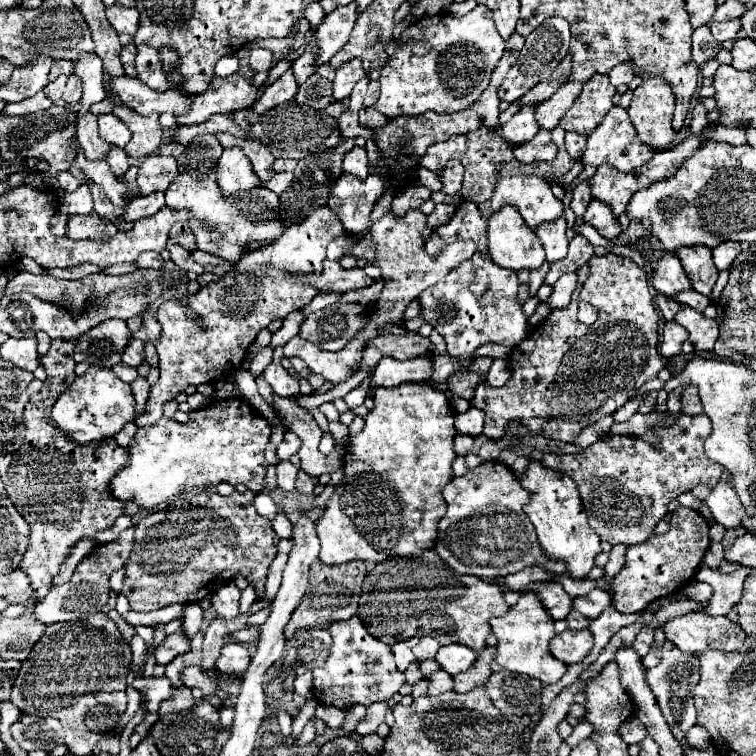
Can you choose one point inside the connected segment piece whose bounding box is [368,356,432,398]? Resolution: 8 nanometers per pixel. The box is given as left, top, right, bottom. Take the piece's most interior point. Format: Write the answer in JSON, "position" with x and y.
{"position":[388,372]}

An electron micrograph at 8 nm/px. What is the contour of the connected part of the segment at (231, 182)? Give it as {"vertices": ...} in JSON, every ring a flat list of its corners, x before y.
{"vertices":[[238,146,222,152,216,166,216,182,222,188,224,196,230,196,238,190,250,190,260,186,248,158,242,154]]}

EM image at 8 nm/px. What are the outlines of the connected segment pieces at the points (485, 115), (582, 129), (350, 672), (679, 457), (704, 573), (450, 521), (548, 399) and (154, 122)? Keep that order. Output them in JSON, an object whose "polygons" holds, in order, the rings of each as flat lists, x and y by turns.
{"polygons":[[[514,32,514,36,510,36,510,40,506,40,506,50,504,50,498,66,494,68,494,74,492,74,492,80,490,80,488,88,482,92,480,100,472,108,456,112,456,114,426,112,426,114,420,114,420,116,398,116,398,118,392,118,386,126,374,130,376,146,380,148,380,162,372,168,372,172,382,176,384,188,406,188,406,186,410,186,412,180,416,178,418,160,420,160,420,156,426,152,426,148,430,144,444,142,452,134,472,132,472,130,476,130,480,126,488,126,488,128,496,128,498,126,498,114,500,114,498,112,498,104,500,104,498,88,500,88,506,72,516,62,522,44,524,44,524,36,518,36,516,32]],[[598,74,582,84,580,96,574,100,572,108,562,116,560,126,568,132,578,132,590,136,590,132,604,120,606,112,614,106,612,98,616,88,610,84,608,74]],[[352,616,350,620,332,622,328,626,328,632,334,640,330,656,322,668,314,670,312,692,320,704,348,710,356,704,370,706,374,702,384,702,400,690,400,686,404,684,404,674,398,672,390,646,374,638,358,616]],[[696,414,696,416,678,416,676,422,672,426,662,426,654,430,658,434,658,446,648,444,644,438,640,436,612,436,612,438,602,438,598,442,594,442,592,446,584,448,578,454,550,454,546,452,542,456,542,464,544,466,552,466,564,474,568,474,576,484,578,484,578,492,582,496,582,504,586,508,590,526,596,530,596,534,610,542,610,544,640,544,644,540,650,538,652,528,656,526,658,520,664,518,664,514,668,512,668,504,682,492,692,490,698,484,706,484,706,486,714,486,720,480,722,474,722,466,714,460,710,460,704,454,704,440,706,436,712,432,712,424,704,414]],[[702,564,694,578,710,584,714,588,714,594,712,594,708,608,704,612,710,616,726,616,730,612,730,608,740,602,742,584,750,572,752,572,752,568,740,568,734,574,720,574,720,572,714,572]],[[482,462,468,474,454,478,444,488,444,498,448,512,438,524,434,550,456,574,472,574,496,582,496,578,506,578,536,562,548,572,564,572,564,562,548,560,542,554,534,526,524,514,530,494,518,484,516,474,506,464]],[[616,254,592,256,590,258,590,276,582,286,580,300,598,308,598,320,590,326,578,320,578,306,570,302,568,308,552,310,546,322,530,328,530,336,522,344,514,346,510,352,510,380,494,388,486,382,480,382,474,388,474,398,470,406,480,408,486,414,484,436,498,440,504,434,504,428,510,420,518,420,528,426,532,432,542,434,560,442,574,442,574,438,590,424,600,418,620,410,630,396,634,396,648,380,656,378,658,372,666,366,666,358,658,354,658,312,648,288,648,276,638,268,630,258]],[[116,106,114,116,118,116,132,132,132,140,128,142,126,154,132,158,144,158,158,152,158,146,162,142,162,126,158,122,158,114,154,116,140,116,132,112,126,106]]]}

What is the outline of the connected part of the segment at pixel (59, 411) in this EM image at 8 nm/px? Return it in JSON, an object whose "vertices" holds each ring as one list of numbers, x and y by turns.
{"vertices":[[90,366,84,376,78,376,70,384,52,408,54,422,78,444,102,440,114,436,128,420,134,420,134,394,130,384,122,382,112,368]]}

